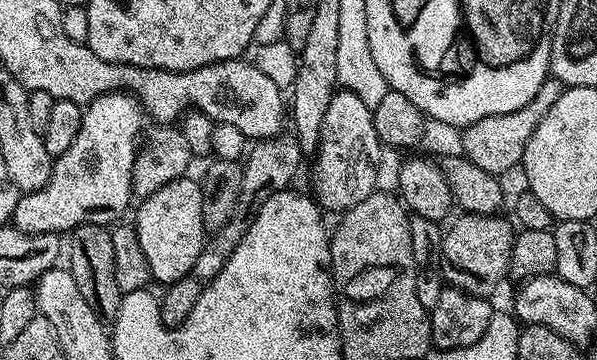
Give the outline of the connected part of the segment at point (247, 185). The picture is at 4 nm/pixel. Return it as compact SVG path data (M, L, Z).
M282 137L264 138L255 141L249 147L242 167L240 200L236 204L236 212L232 212L232 220L228 220L228 224L224 224L224 228L220 228L207 237L205 244L202 245L200 256L196 256L196 264L192 264L192 272L188 272L188 276L184 276L180 280L169 283L165 287L166 295L161 295L160 316L166 326L175 327L184 320L188 320L188 312L192 312L192 308L196 308L196 300L200 300L200 296L204 296L208 284L212 284L212 280L216 280L216 276L224 268L224 264L228 264L228 256L232 256L232 252L236 252L236 244L240 244L240 240L244 240L244 232L248 232L248 228L260 212L264 200L268 200L268 196L276 196L276 192L287 189L293 183L290 181L297 176L298 165L304 161L304 155L293 137Z

